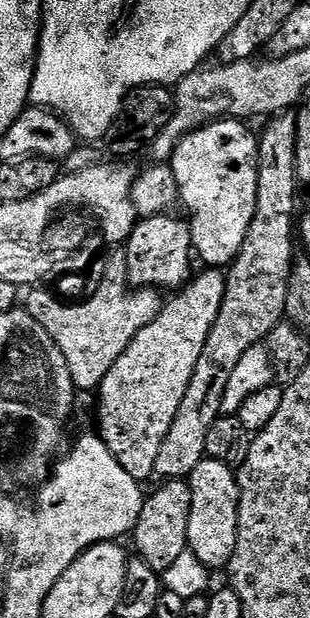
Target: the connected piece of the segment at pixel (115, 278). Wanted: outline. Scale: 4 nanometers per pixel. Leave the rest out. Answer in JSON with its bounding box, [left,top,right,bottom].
[27,253,163,392]

